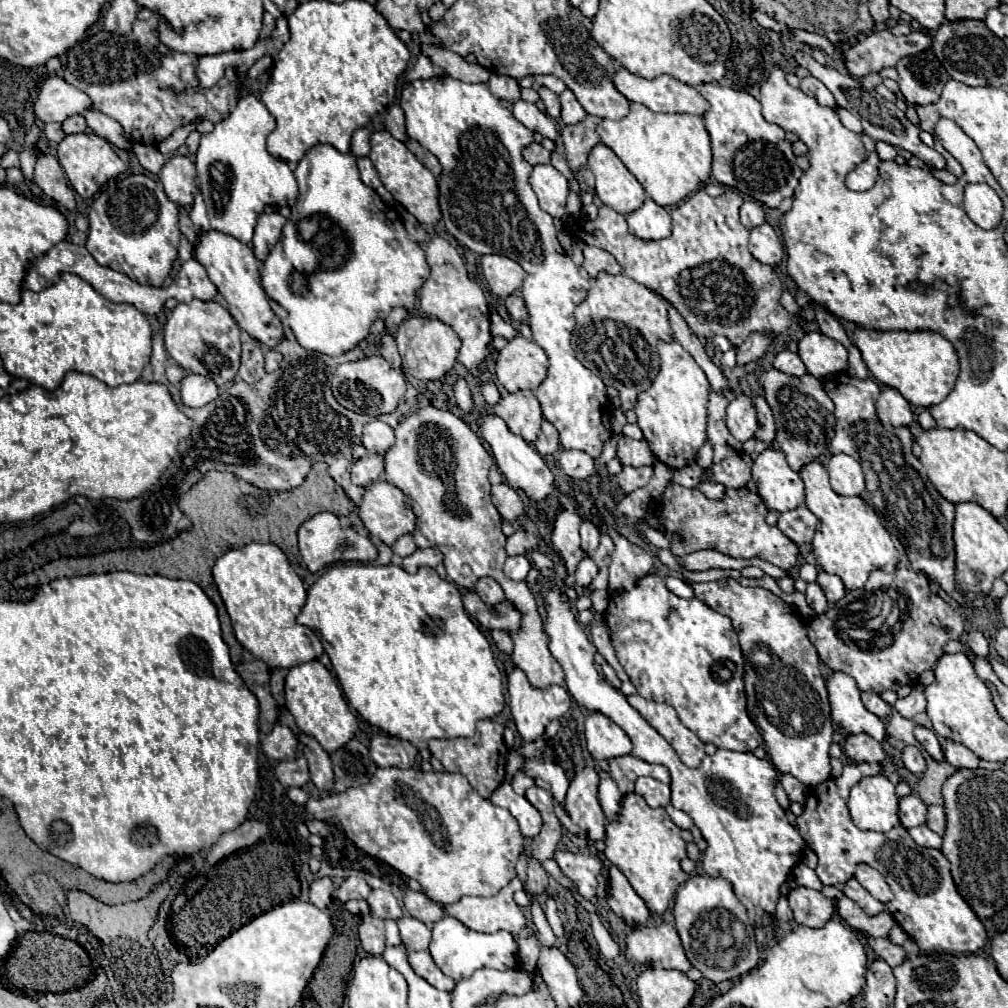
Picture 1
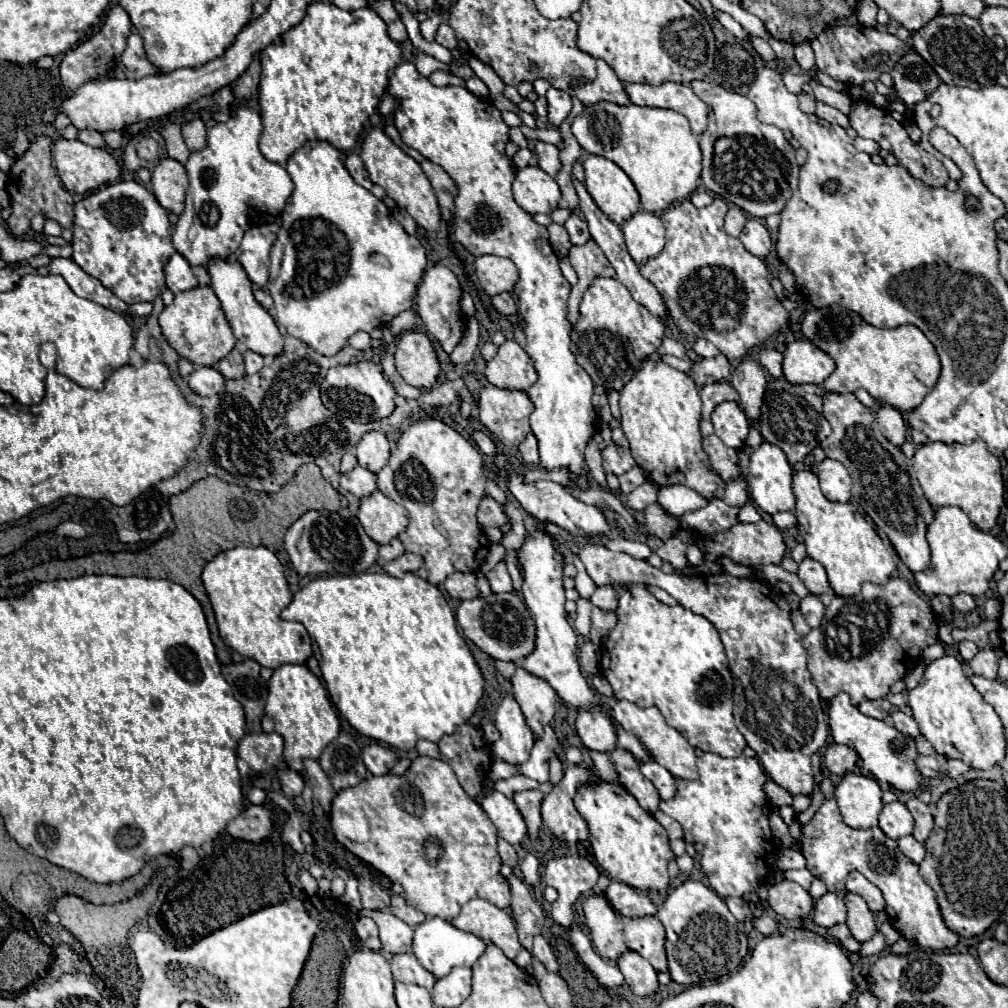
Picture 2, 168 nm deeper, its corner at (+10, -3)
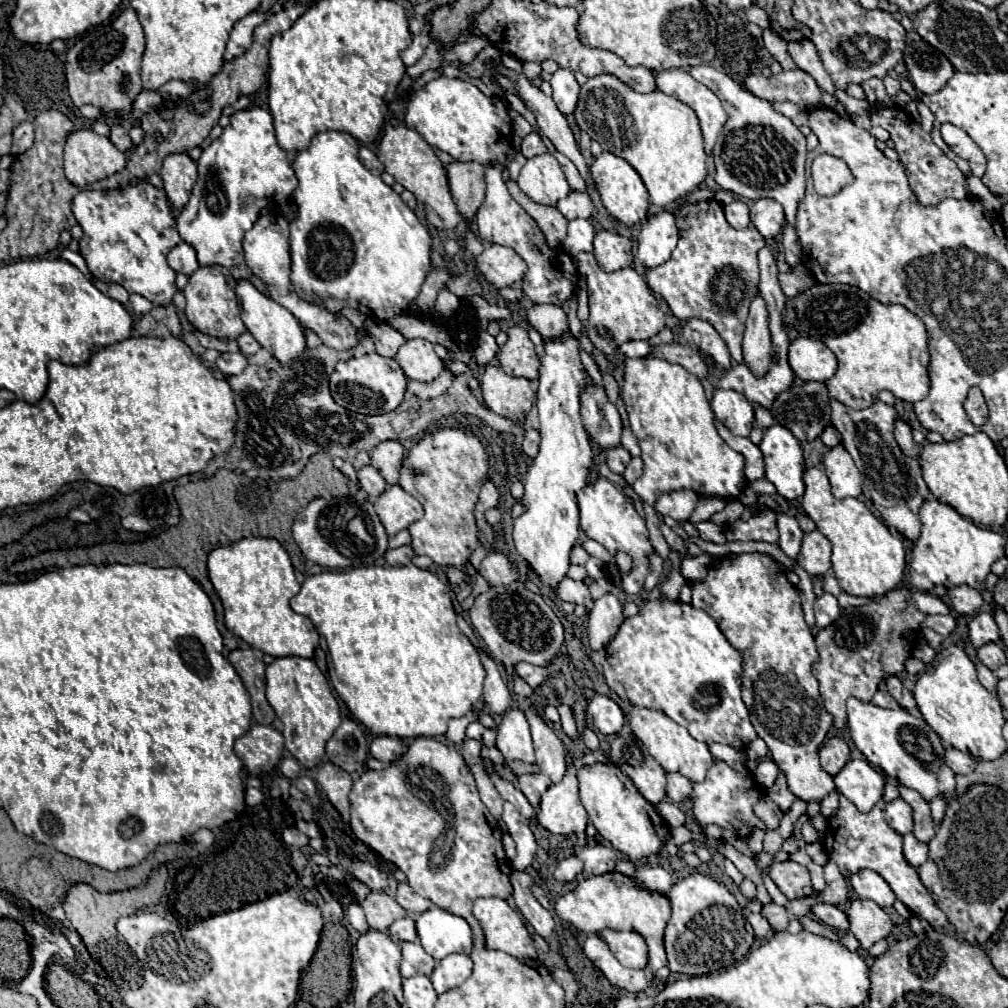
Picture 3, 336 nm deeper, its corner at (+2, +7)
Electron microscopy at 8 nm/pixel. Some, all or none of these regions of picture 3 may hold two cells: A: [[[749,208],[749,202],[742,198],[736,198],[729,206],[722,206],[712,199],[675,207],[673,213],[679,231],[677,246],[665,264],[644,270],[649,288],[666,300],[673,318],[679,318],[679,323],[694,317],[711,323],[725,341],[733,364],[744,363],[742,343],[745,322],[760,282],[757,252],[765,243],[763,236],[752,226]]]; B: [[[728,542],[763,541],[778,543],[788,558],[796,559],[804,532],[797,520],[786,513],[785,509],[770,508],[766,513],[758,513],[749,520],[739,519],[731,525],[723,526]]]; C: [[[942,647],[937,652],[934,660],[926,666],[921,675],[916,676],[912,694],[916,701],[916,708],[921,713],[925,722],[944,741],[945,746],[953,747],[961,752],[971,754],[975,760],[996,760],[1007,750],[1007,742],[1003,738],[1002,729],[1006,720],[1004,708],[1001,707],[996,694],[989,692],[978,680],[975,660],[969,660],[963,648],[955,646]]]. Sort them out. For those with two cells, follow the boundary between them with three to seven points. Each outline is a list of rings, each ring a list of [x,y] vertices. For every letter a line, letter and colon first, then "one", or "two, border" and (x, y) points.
A: two, border (724, 206), (724, 218), (733, 227), (740, 229), (751, 226)
B: two, border (773, 508), (776, 525), (778, 542)
C: one

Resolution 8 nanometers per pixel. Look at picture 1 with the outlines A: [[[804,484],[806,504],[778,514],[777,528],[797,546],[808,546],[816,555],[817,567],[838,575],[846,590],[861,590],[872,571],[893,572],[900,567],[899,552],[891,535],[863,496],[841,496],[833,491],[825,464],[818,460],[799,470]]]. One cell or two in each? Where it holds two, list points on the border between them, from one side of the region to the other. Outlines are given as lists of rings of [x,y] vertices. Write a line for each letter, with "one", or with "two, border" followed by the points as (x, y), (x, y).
A: two, border (806, 504), (806, 508), (817, 520), (817, 526), (808, 545)

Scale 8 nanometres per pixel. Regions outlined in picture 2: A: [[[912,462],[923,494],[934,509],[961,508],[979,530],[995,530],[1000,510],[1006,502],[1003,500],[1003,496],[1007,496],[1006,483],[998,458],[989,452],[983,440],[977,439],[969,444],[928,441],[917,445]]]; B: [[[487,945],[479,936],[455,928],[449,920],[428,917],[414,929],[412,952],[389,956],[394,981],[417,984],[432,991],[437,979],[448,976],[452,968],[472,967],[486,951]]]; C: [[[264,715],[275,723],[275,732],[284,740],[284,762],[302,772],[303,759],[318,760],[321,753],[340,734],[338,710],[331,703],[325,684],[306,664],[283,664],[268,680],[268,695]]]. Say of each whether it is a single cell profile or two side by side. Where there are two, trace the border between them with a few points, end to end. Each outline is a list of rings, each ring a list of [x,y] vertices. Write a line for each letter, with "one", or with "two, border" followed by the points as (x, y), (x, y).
A: one
B: two, border (411, 952), (422, 965), (436, 979)
C: one

